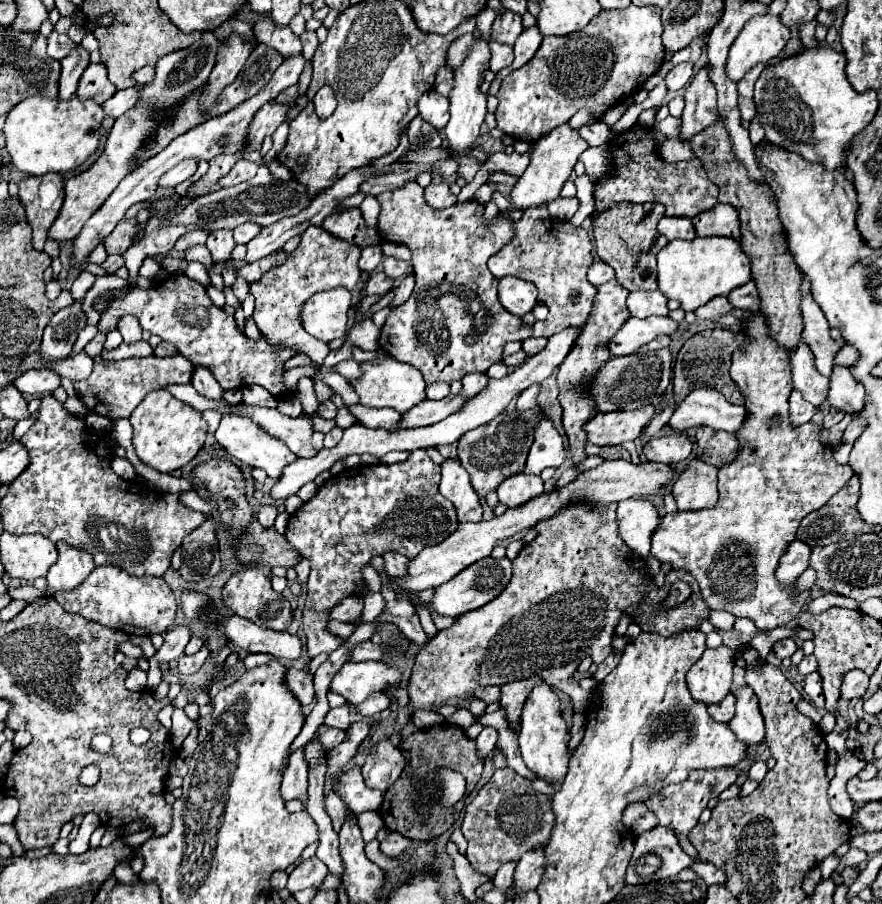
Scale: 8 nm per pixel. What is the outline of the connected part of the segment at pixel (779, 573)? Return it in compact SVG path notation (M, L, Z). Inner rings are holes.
M792 540L786 554L780 558L780 568L776 568L776 580L780 580L782 584L794 584L798 576L808 568L808 558L810 546L800 540Z

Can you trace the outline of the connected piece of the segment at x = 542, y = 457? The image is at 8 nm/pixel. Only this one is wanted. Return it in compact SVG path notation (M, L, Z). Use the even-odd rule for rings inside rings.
M542 414L534 428L534 444L528 452L524 472L540 474L548 466L558 468L564 462L564 458L566 458L566 452L562 446L562 436L554 428L552 420L546 414Z

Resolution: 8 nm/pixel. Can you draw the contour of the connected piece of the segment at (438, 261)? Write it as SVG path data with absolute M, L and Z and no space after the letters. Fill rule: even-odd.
M412 180L412 182L406 182L404 186L400 186L400 188L396 188L396 190L382 192L382 194L376 196L376 198L378 198L380 206L382 206L380 220L378 220L378 232L380 232L380 236L382 236L384 240L390 240L390 242L402 242L402 244L406 244L406 246L412 250L412 266L414 266L414 274L416 274L416 286L414 286L412 298L408 298L408 302L404 302L404 306L394 308L394 310L390 312L390 316L386 318L386 324L382 326L382 332L380 332L380 348L382 348L384 352L388 352L392 358L396 358L396 360L400 360L400 362L406 362L406 364L414 366L416 370L420 370L422 376L424 376L424 380L426 380L426 384L436 384L436 382L448 382L448 384L450 384L450 382L454 382L454 380L462 380L464 374L470 374L470 372L486 372L492 364L500 362L500 358L502 358L502 348L504 348L506 342L510 342L510 340L520 340L520 342L522 342L522 340L530 338L530 332L532 332L530 326L522 324L522 318L518 318L518 316L506 312L504 306L498 302L498 292L496 292L498 280L490 274L490 270L488 270L488 266L486 266L488 258L490 258L492 254L496 254L496 252L504 246L504 242L508 242L508 240L512 238L512 222L508 222L508 220L504 220L504 218L498 216L498 218L494 218L492 224L488 226L486 220L484 220L484 216L482 216L484 206L478 204L476 200L470 200L470 202L464 202L464 204L456 202L456 204L450 206L448 210L432 210L432 208L428 208L428 204L426 204L426 200L424 200L424 188L422 188L418 182L414 182L414 180Z

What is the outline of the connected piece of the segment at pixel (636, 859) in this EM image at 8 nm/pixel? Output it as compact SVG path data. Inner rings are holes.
M656 826L636 836L626 884L646 884L674 878L692 862L694 860L680 848L676 832L668 826Z

